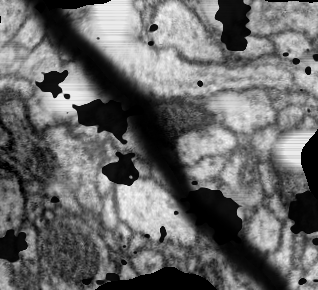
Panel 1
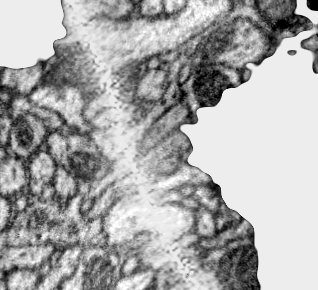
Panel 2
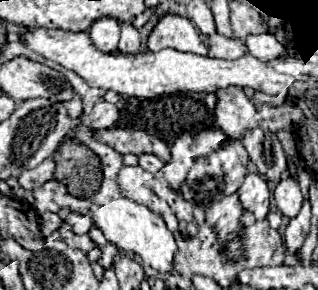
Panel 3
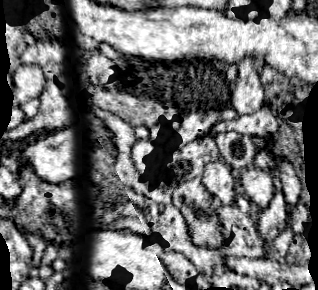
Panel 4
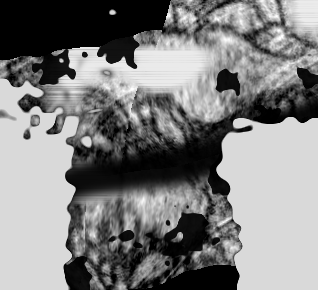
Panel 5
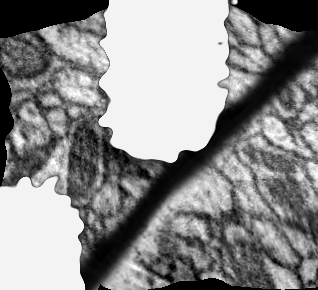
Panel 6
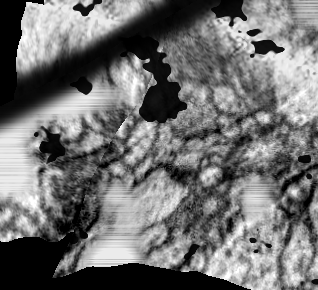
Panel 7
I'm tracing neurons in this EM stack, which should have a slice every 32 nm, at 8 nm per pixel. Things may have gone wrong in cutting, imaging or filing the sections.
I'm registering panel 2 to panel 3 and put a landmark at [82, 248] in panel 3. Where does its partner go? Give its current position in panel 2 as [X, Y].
[210, 248]

